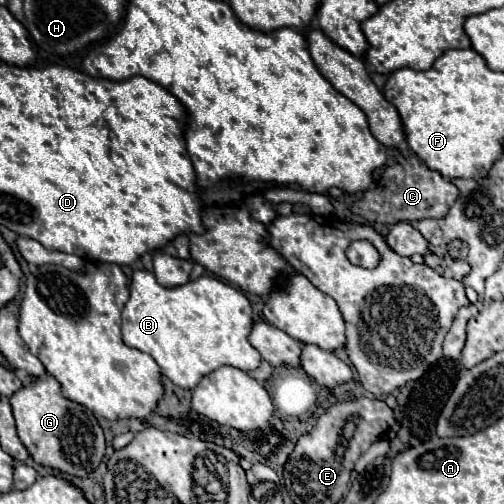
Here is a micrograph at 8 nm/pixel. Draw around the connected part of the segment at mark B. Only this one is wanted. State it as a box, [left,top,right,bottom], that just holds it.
[121,271,261,389]

